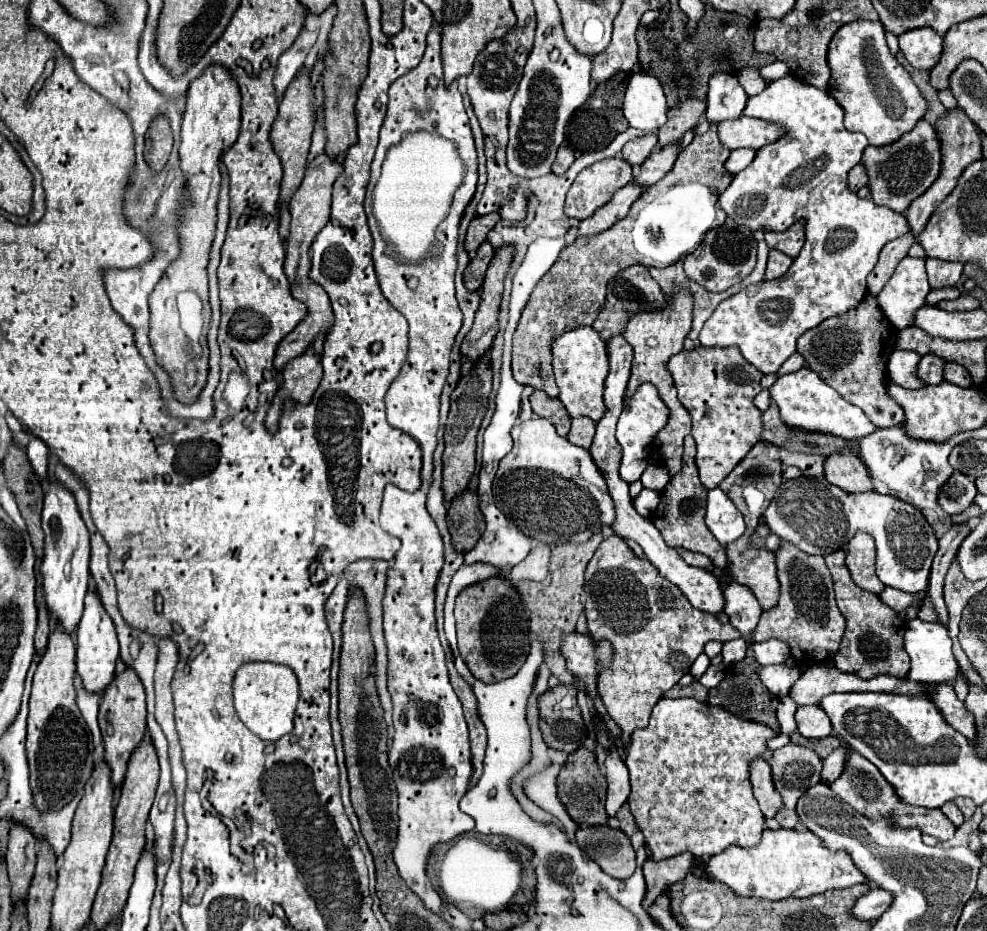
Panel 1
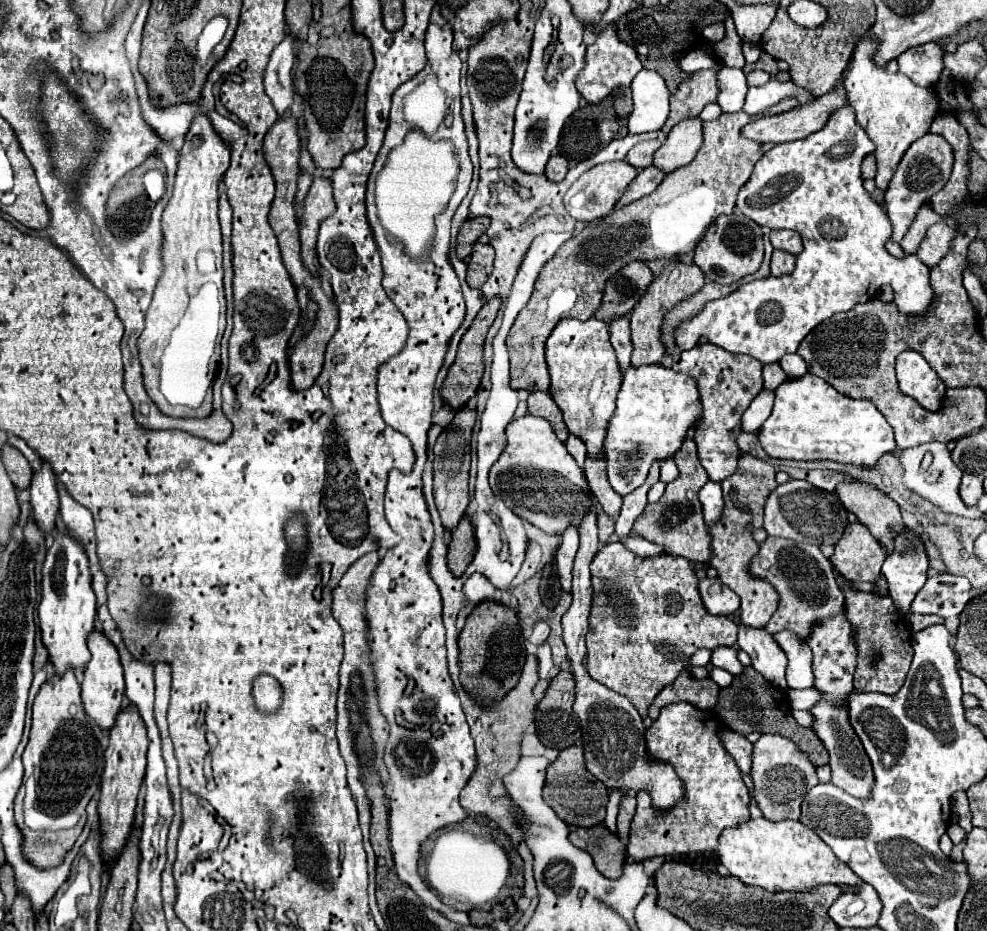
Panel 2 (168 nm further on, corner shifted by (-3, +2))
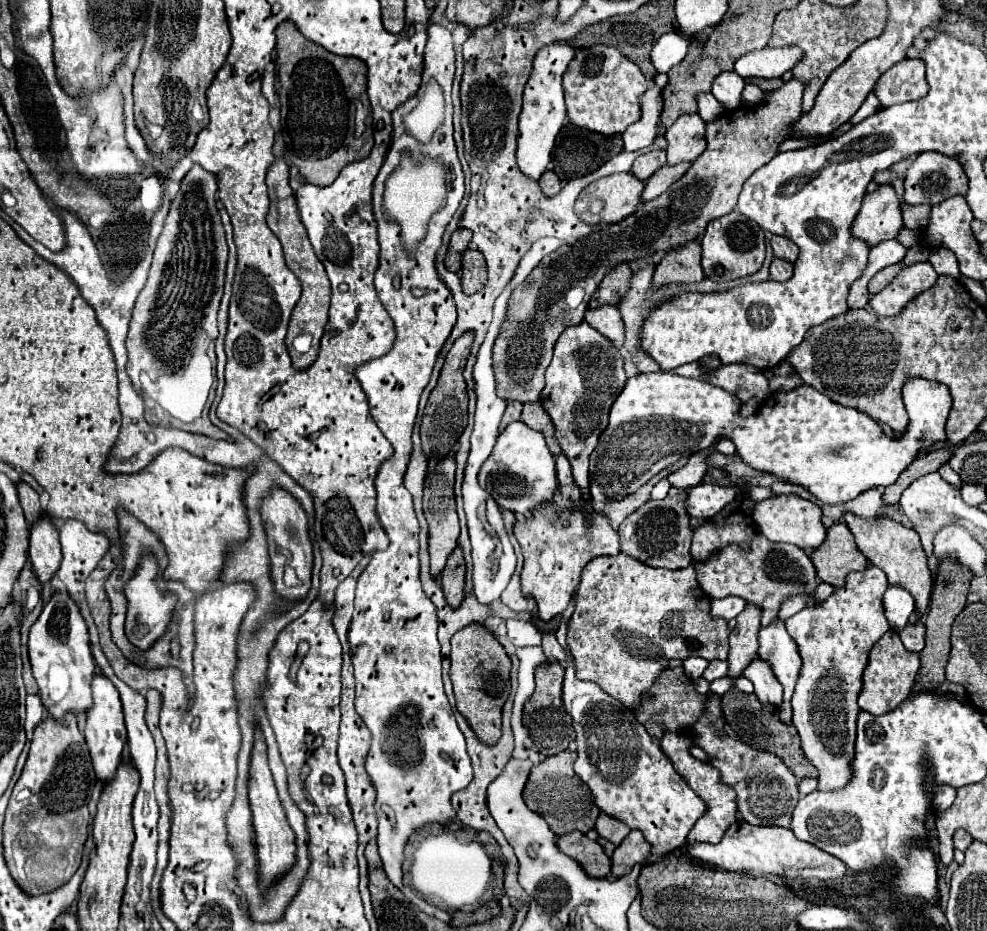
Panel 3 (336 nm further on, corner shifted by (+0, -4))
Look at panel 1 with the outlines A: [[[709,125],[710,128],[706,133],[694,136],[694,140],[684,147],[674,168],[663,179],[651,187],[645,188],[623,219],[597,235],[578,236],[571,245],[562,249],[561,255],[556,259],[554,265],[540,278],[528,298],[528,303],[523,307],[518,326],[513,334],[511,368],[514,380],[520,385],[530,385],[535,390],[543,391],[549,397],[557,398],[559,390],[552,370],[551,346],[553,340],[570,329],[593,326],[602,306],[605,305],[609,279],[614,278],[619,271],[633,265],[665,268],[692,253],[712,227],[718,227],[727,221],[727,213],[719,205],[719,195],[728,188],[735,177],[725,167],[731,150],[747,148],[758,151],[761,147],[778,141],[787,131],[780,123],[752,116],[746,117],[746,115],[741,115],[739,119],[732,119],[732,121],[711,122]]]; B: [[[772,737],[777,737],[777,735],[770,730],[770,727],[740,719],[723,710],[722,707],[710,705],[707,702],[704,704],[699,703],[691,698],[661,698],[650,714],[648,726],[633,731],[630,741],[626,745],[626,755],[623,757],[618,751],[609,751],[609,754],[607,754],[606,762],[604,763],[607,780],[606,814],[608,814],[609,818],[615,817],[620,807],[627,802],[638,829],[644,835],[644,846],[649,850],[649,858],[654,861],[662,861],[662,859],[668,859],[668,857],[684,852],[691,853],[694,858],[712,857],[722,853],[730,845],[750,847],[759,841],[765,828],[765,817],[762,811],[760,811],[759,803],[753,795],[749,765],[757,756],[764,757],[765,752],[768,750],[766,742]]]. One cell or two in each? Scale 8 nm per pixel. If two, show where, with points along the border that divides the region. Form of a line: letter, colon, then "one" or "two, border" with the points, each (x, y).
A: two, border (719, 123), (717, 125), (719, 140), (730, 150)
B: two, border (624, 757), (630, 788), (627, 801)

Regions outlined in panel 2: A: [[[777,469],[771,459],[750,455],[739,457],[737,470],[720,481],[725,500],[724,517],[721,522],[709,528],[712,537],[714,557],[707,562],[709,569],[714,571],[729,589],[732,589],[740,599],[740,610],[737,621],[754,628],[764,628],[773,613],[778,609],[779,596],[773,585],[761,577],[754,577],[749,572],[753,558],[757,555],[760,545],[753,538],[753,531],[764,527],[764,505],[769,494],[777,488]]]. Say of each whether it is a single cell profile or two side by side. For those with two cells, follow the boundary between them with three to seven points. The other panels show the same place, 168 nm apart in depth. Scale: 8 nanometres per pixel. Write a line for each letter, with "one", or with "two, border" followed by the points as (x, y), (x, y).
A: one

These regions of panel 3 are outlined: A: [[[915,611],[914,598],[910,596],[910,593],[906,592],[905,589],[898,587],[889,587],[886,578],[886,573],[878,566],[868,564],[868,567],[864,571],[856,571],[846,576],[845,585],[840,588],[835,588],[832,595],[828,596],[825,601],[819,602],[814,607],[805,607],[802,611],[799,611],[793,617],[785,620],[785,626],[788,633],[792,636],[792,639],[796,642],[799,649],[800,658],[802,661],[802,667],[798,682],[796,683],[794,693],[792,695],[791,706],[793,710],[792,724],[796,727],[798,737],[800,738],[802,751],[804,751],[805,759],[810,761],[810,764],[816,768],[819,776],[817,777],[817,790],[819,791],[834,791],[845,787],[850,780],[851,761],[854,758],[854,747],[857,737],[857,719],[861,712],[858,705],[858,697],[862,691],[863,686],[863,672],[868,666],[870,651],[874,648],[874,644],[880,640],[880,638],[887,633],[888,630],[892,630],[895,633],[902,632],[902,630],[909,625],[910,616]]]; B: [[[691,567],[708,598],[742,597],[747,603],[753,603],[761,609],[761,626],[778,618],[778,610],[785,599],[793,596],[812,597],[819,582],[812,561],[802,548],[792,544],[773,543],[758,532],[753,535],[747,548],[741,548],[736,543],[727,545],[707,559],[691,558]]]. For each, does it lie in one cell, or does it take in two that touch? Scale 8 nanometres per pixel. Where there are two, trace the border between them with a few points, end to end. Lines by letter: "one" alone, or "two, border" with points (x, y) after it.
A: two, border (889, 587), (882, 593), (882, 605), (884, 616), (891, 629)
B: one

